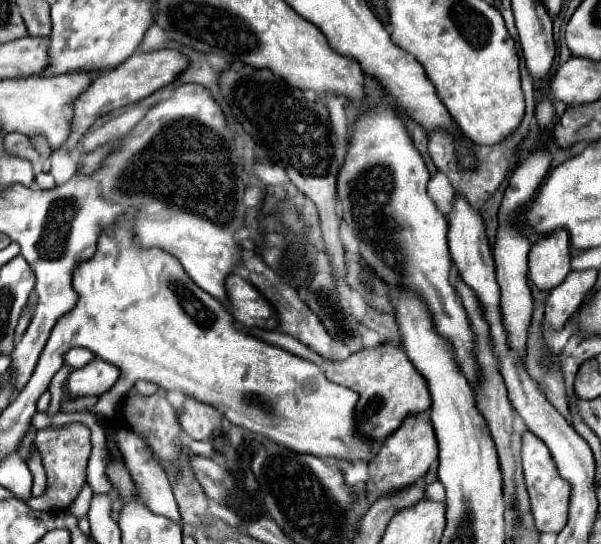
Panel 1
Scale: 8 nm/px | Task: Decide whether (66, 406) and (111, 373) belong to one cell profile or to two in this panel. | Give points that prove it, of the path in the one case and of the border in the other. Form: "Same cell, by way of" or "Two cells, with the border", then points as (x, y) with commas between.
Two cells, with the border (66, 398), (70, 401), (94, 395), (100, 396)

